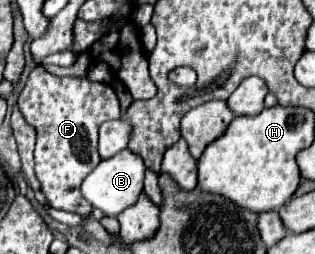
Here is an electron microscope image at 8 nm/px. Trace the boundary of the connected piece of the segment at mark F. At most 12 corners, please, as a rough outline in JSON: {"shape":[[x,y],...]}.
{"shape":[[37,66],[17,106],[53,208],[87,216],[113,88]]}

